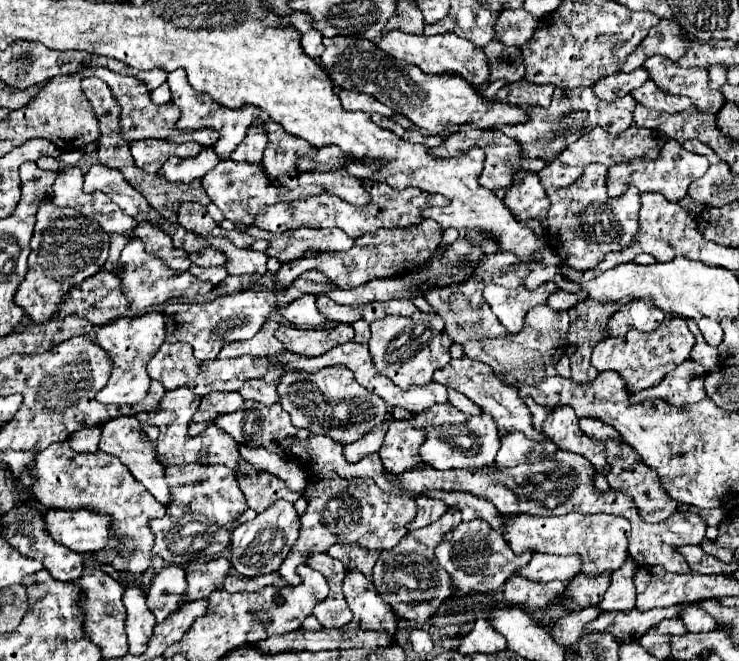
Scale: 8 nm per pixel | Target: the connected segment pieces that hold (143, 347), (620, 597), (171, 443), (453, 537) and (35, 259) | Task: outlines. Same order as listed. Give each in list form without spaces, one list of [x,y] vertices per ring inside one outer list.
[[[148,312],[140,318],[120,318],[106,326],[100,326],[94,342],[102,350],[106,350],[114,366],[112,366],[112,376],[108,380],[108,386],[96,394],[96,400],[100,404],[140,402],[148,394],[148,388],[150,388],[150,376],[146,372],[146,364],[158,352],[164,340],[166,340],[166,328],[164,328],[164,316],[160,312]]]
[[[628,558],[628,562],[614,572],[604,598],[596,604],[602,612],[608,610],[628,612],[634,608],[634,598],[636,598],[634,572],[636,572],[636,562],[632,558]]]
[[[176,388],[166,392],[166,396],[160,400],[160,404],[150,412],[137,413],[134,417],[140,422],[152,424],[160,430],[160,436],[156,440],[156,460],[164,466],[170,464],[192,464],[192,462],[200,462],[200,464],[222,464],[228,466],[230,470],[238,472],[238,462],[240,462],[240,452],[236,446],[236,440],[232,440],[232,436],[228,436],[224,430],[220,430],[216,424],[210,424],[202,436],[190,438],[188,436],[188,422],[194,416],[196,408],[198,408],[200,400],[196,394],[188,392],[188,388]]]
[[[484,520],[462,522],[458,528],[446,534],[440,546],[436,548],[438,564],[450,574],[454,584],[458,584],[458,588],[466,594],[500,590],[508,580],[508,576],[512,576],[512,572],[528,564],[530,558],[532,552],[524,552],[522,556],[516,556],[512,548],[508,548],[508,542],[502,538],[502,534],[490,528],[490,524],[484,524]]]
[[[44,202],[38,210],[34,236],[30,240],[30,268],[14,296],[16,306],[20,306],[36,324],[48,324],[56,316],[56,306],[62,296],[88,276],[102,270],[108,260],[108,246],[110,236],[100,228],[100,224],[96,224],[96,220],[82,216],[72,208]]]

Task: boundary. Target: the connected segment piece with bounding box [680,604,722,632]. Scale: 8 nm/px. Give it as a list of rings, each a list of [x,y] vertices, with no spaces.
[[[690,604],[690,608],[686,608],[686,612],[680,616],[680,620],[688,626],[690,632],[722,630],[720,624],[716,624],[716,620],[712,620],[712,616],[708,616],[708,612],[704,612],[702,608],[698,608],[696,604]]]

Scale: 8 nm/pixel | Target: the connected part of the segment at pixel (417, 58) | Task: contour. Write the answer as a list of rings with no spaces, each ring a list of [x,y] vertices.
[[[388,32],[386,36],[382,36],[380,44],[378,44],[384,52],[388,52],[390,56],[394,56],[396,60],[404,60],[408,64],[418,66],[422,72],[426,74],[444,74],[444,72],[452,72],[456,76],[464,76],[476,90],[482,90],[490,84],[490,62],[484,54],[482,48],[472,48],[472,42],[452,34],[452,32],[444,32],[444,34],[436,34],[436,36],[414,36],[414,34],[404,34],[404,32]]]

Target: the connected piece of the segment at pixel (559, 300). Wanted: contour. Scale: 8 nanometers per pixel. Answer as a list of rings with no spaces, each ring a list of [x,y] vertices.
[[[560,290],[560,292],[556,292],[556,294],[552,294],[552,296],[548,298],[548,306],[550,306],[550,308],[556,308],[556,310],[568,310],[568,308],[576,306],[578,302],[582,302],[582,300],[586,300],[586,298],[588,298],[586,292],[576,292],[576,294],[572,294],[572,292]]]

